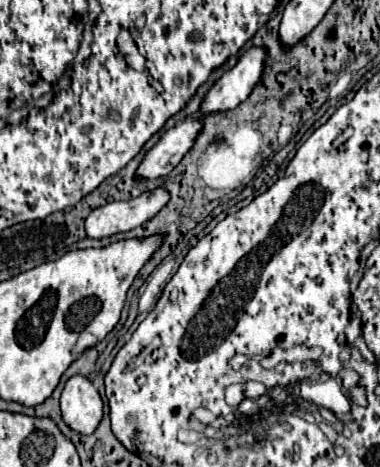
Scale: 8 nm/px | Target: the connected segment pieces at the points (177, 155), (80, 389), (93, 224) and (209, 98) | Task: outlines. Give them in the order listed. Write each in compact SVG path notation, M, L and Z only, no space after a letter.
M198 113L198 117L188 117L176 127L168 129L146 153L140 167L136 169L136 175L140 175L140 179L158 179L168 175L188 153L198 131L202 129L200 117L202 115Z
M74 375L66 381L60 407L62 419L72 431L82 435L90 435L102 419L102 399L94 385L82 375Z
M156 187L130 201L106 203L104 207L96 207L86 217L86 233L88 237L102 239L122 231L130 231L150 221L168 201L170 193L164 187Z
M262 47L248 49L238 59L238 63L210 87L210 91L206 93L200 105L200 111L208 115L208 113L220 113L238 107L252 93L254 85L260 81L264 59L266 59L266 51Z

